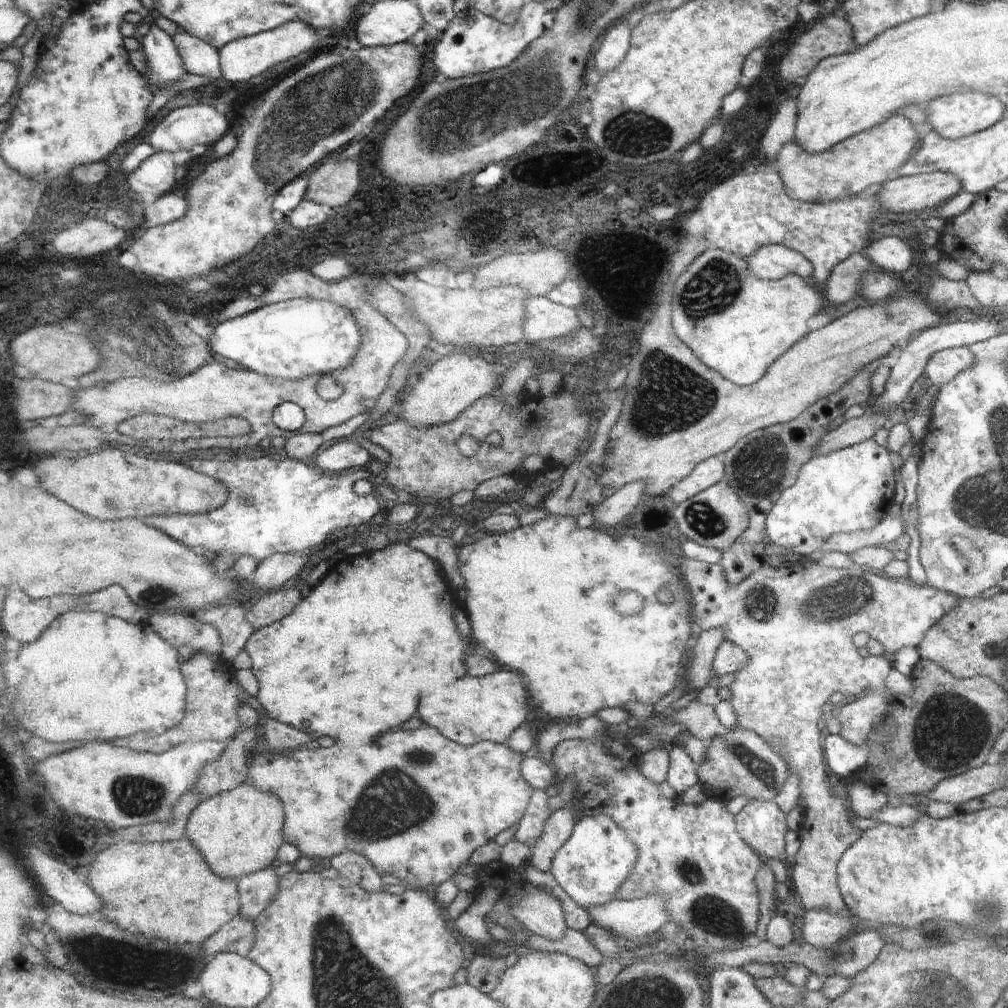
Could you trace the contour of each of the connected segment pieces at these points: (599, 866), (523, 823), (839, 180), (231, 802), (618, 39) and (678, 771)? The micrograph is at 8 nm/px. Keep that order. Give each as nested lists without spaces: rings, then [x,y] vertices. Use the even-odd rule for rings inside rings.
[[[604,813],[583,818],[573,825],[572,834],[556,852],[549,871],[568,896],[585,910],[614,899],[615,892],[632,870],[637,852],[625,832]]]
[[[534,789],[529,806],[519,820],[520,825],[515,837],[528,843],[532,848],[537,844],[537,838],[545,832],[545,826],[552,814],[546,806],[550,793],[544,789]]]
[[[894,114],[894,118],[886,118],[882,126],[872,126],[870,130],[853,134],[821,153],[811,153],[796,141],[786,142],[780,147],[771,168],[781,176],[786,194],[791,199],[825,203],[860,195],[868,186],[879,188],[884,178],[888,178],[888,172],[898,168],[902,162],[908,162],[914,148],[914,126],[902,114]]]
[[[245,782],[230,792],[207,798],[196,806],[194,818],[190,818],[190,830],[186,830],[188,838],[198,842],[198,850],[206,854],[206,862],[214,866],[214,874],[220,878],[236,879],[249,876],[264,869],[270,869],[276,860],[276,852],[282,844],[282,830],[285,824],[285,810],[275,793],[261,791],[256,787],[249,787]]]
[[[619,22],[606,33],[599,43],[598,52],[594,57],[594,64],[604,74],[615,69],[625,59],[630,48],[631,29],[627,22]]]
[[[673,744],[668,746],[668,749],[669,769],[666,781],[674,788],[676,796],[678,796],[698,784],[700,779],[697,777],[696,763],[683,746]]]

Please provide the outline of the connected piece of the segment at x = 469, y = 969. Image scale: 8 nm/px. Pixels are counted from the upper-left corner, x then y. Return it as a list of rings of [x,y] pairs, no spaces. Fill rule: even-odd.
[[[479,954],[472,955],[466,966],[467,983],[478,987],[487,995],[500,982],[502,973],[506,970],[503,959],[495,959]]]

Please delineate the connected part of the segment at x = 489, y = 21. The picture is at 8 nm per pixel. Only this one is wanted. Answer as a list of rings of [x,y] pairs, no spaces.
[[[530,1],[522,8],[520,18],[510,25],[498,22],[498,19],[468,7],[456,14],[450,25],[431,45],[434,48],[434,64],[438,72],[448,79],[460,79],[468,75],[506,68],[518,57],[523,56],[530,42],[538,40],[538,36],[544,32],[544,24],[542,24],[544,14],[546,14],[544,5]]]

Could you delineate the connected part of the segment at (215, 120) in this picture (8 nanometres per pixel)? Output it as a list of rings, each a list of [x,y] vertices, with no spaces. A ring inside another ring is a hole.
[[[201,100],[198,105],[172,110],[154,129],[149,140],[158,150],[171,153],[178,150],[191,151],[196,144],[213,146],[226,134],[227,118],[217,112],[214,101]]]

